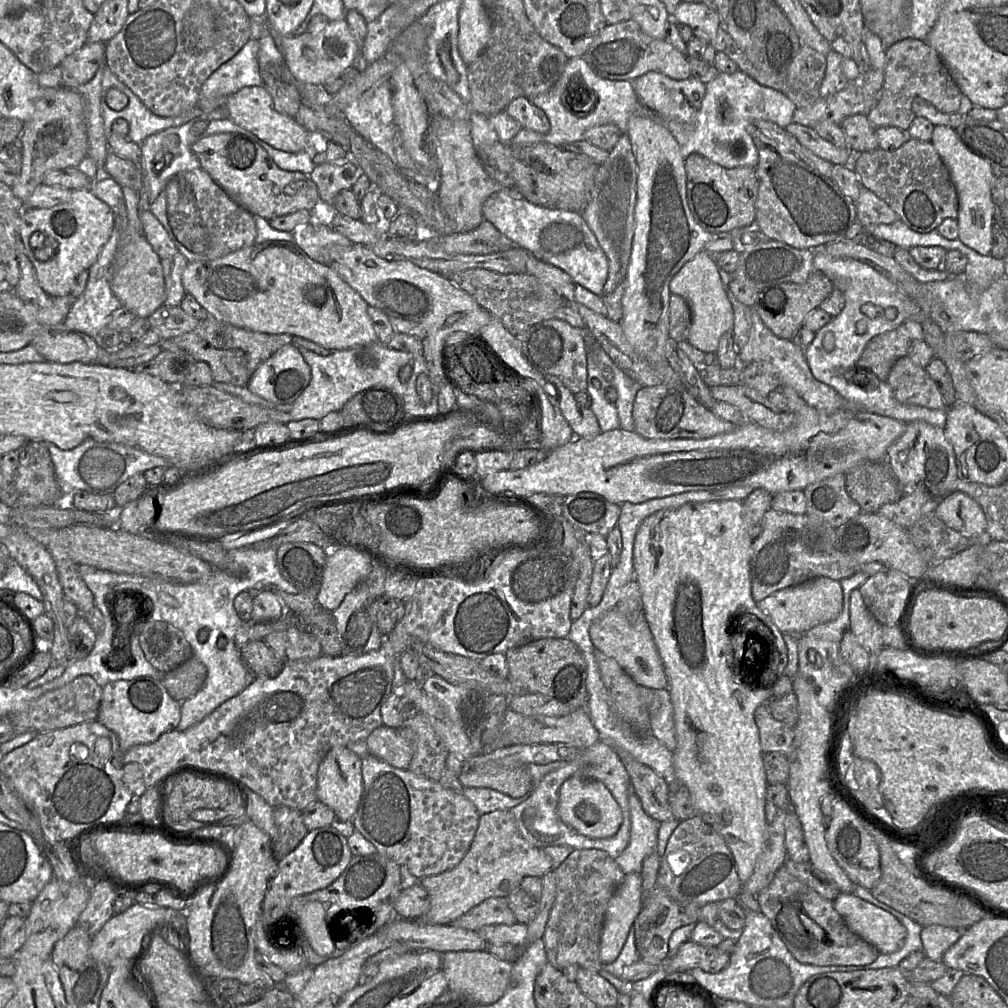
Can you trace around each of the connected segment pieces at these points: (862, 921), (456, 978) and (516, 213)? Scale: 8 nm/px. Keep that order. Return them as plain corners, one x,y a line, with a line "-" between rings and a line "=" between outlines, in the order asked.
840,893
834,900
834,907
849,929
873,945
879,953
890,954
898,951
904,945
907,929
895,916
882,908
860,899
852,893
=
486,950
442,953
442,969
450,991
445,1003
453,1002
455,1005
469,1006
495,1003
504,995
509,986
512,965
496,958
=
501,188
485,200
482,206
482,214
484,221
491,223
498,232
520,248
528,250
539,260
561,269
576,284
596,295
602,295
608,277
608,259
596,236
580,213
537,205
508,188

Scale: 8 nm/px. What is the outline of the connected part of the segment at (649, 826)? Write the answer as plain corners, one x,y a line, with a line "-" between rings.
631,789
628,806
631,820
629,843
615,859
625,874
640,873
643,861
657,846
659,831
659,822
642,809
638,796

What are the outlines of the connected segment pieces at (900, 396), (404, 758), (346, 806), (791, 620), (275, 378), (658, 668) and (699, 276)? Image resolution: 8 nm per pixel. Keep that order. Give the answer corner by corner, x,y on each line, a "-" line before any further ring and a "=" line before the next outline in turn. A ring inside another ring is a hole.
907,356
896,362
887,382
900,403
918,405
932,410
946,408
936,383
924,368
916,365
=
385,725
369,735
366,748
371,755
399,769
407,769
413,756
413,748
398,730
=
334,747
323,758
317,773
317,799
331,808
335,815
352,821
363,792
361,758
349,747
=
817,577
804,583
783,588
758,602
758,607
768,615
783,633
804,634
811,628
835,619
843,607
843,590
840,581
=
288,344
277,350
271,357
259,365
251,376
247,387
253,394
265,399
278,411
290,412
296,400
309,385
311,368
297,347
=
613,608
592,623
589,634
595,648
613,658
636,683
653,689
667,688
664,666
644,611
626,615
=
705,251
698,252
673,277
670,292
683,297
691,309
690,344
705,353
716,353
720,340
734,326
734,313
712,255

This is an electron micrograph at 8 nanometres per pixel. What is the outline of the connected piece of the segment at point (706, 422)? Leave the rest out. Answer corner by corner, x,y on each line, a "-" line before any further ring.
681,382
640,387
633,407
634,430
651,439
708,439
732,431
736,425
717,416
691,395

